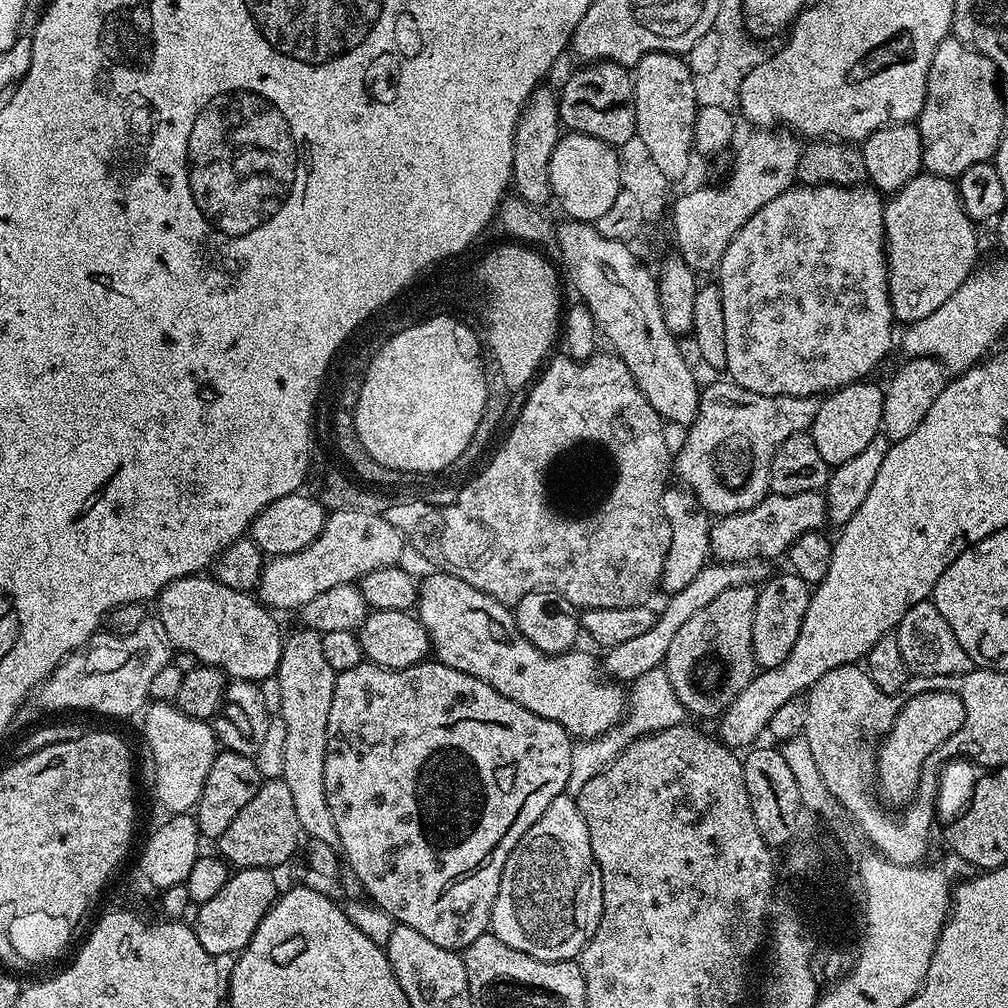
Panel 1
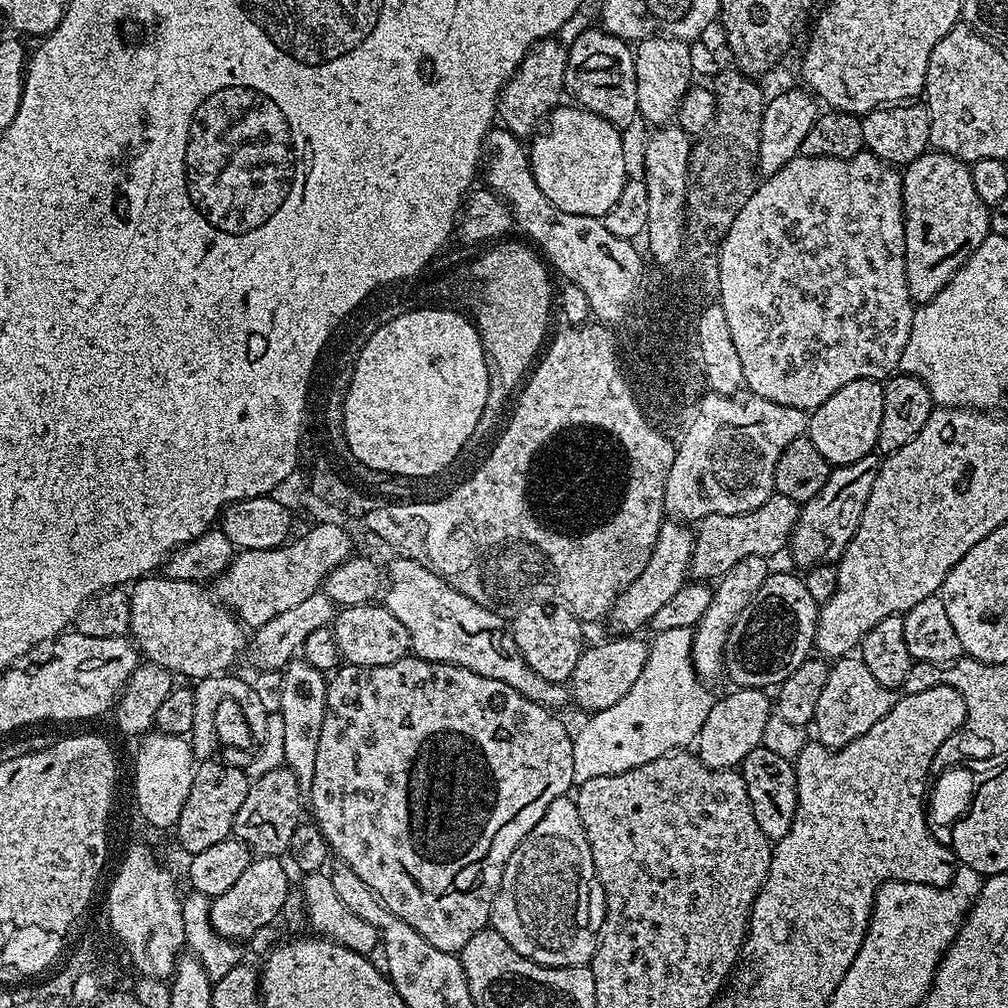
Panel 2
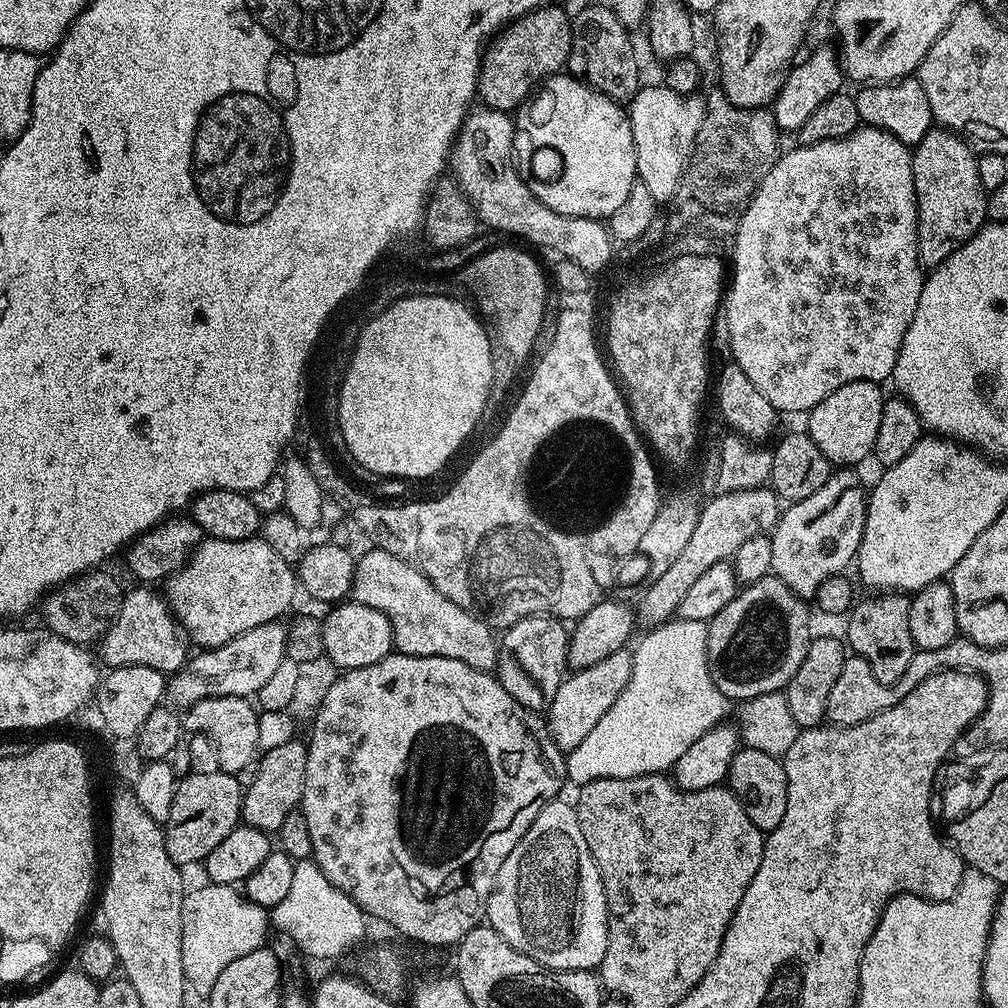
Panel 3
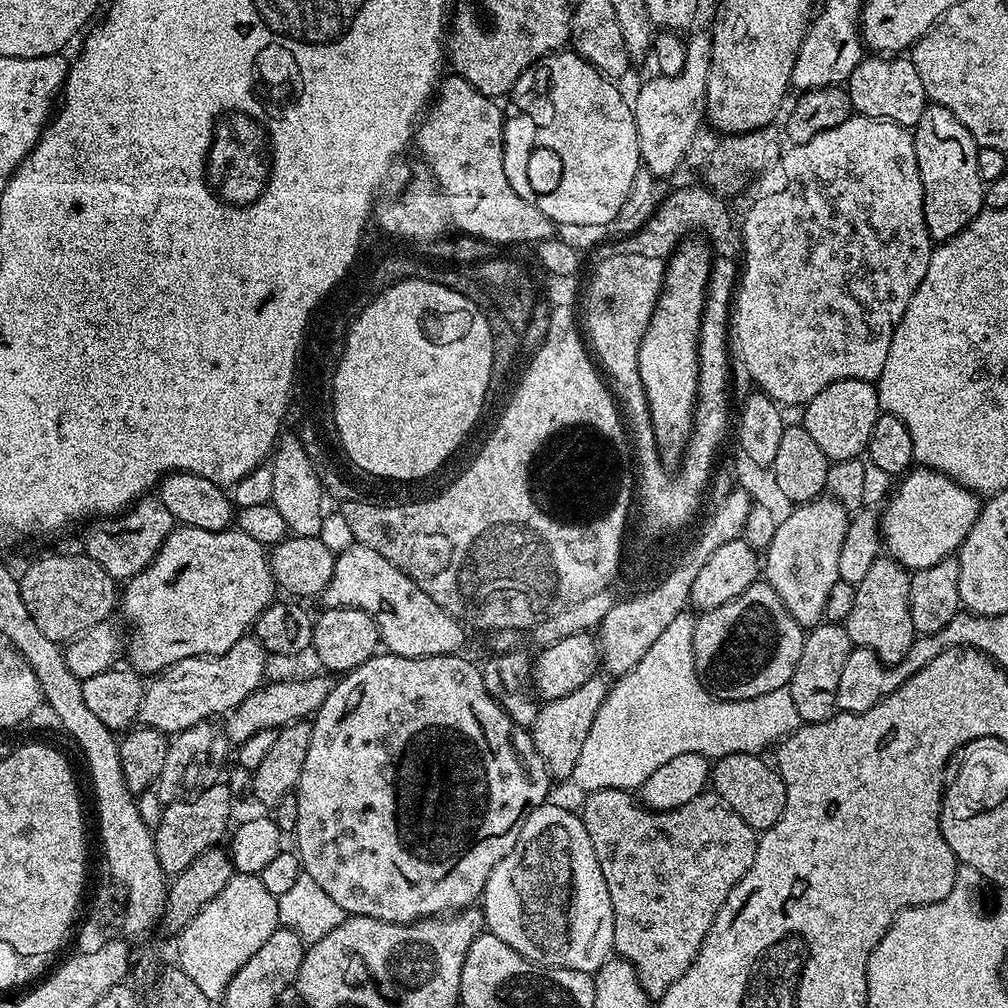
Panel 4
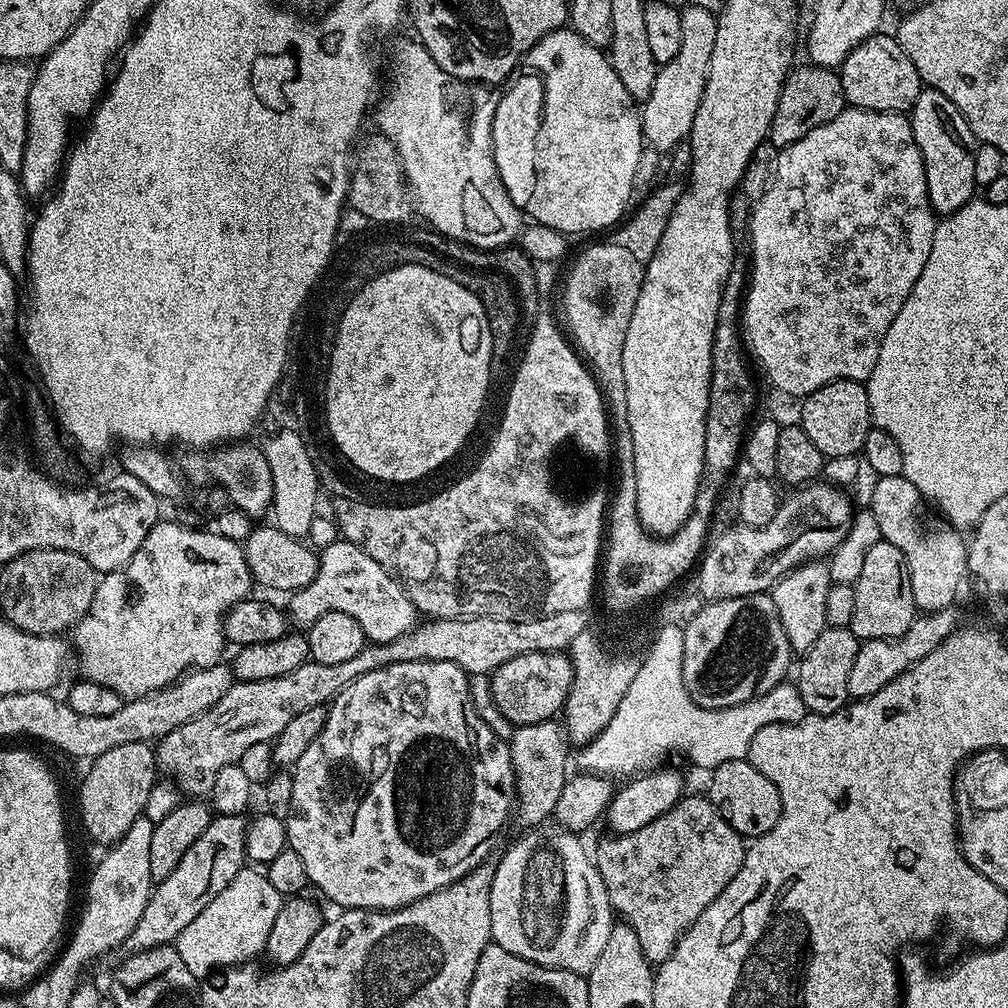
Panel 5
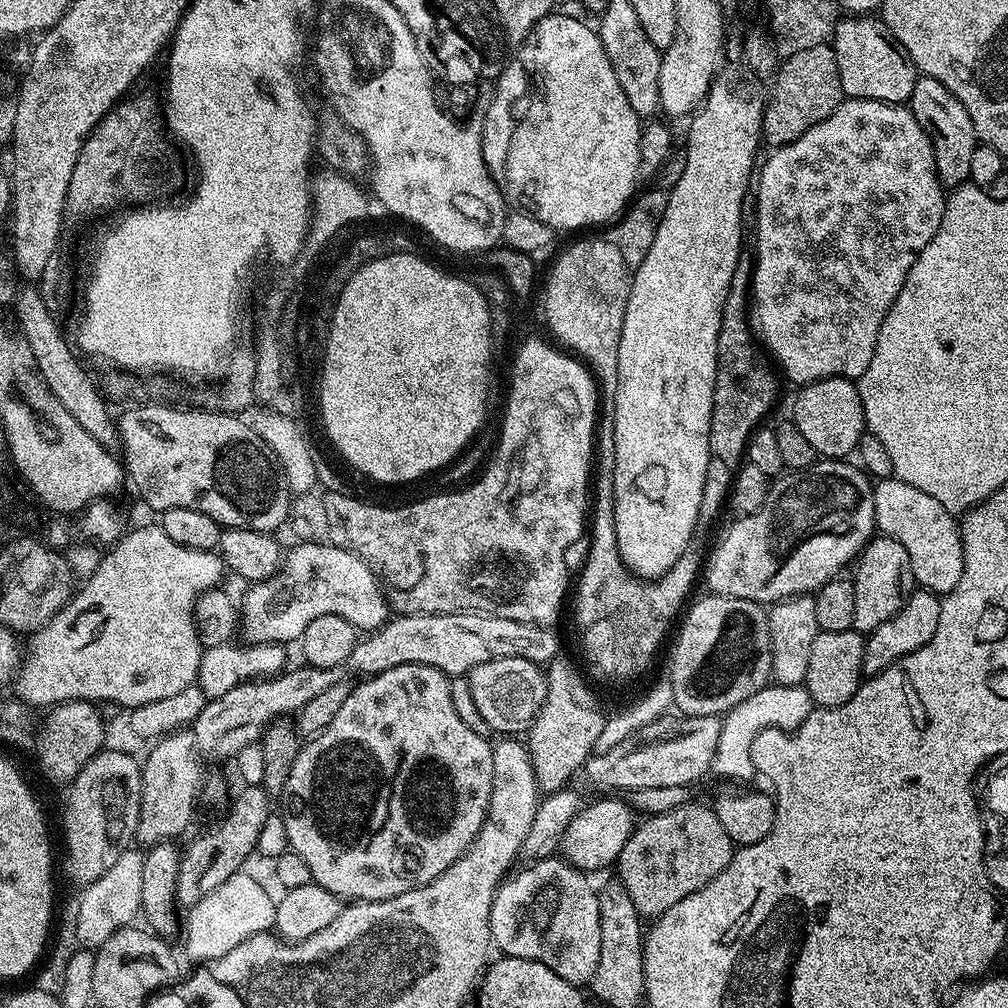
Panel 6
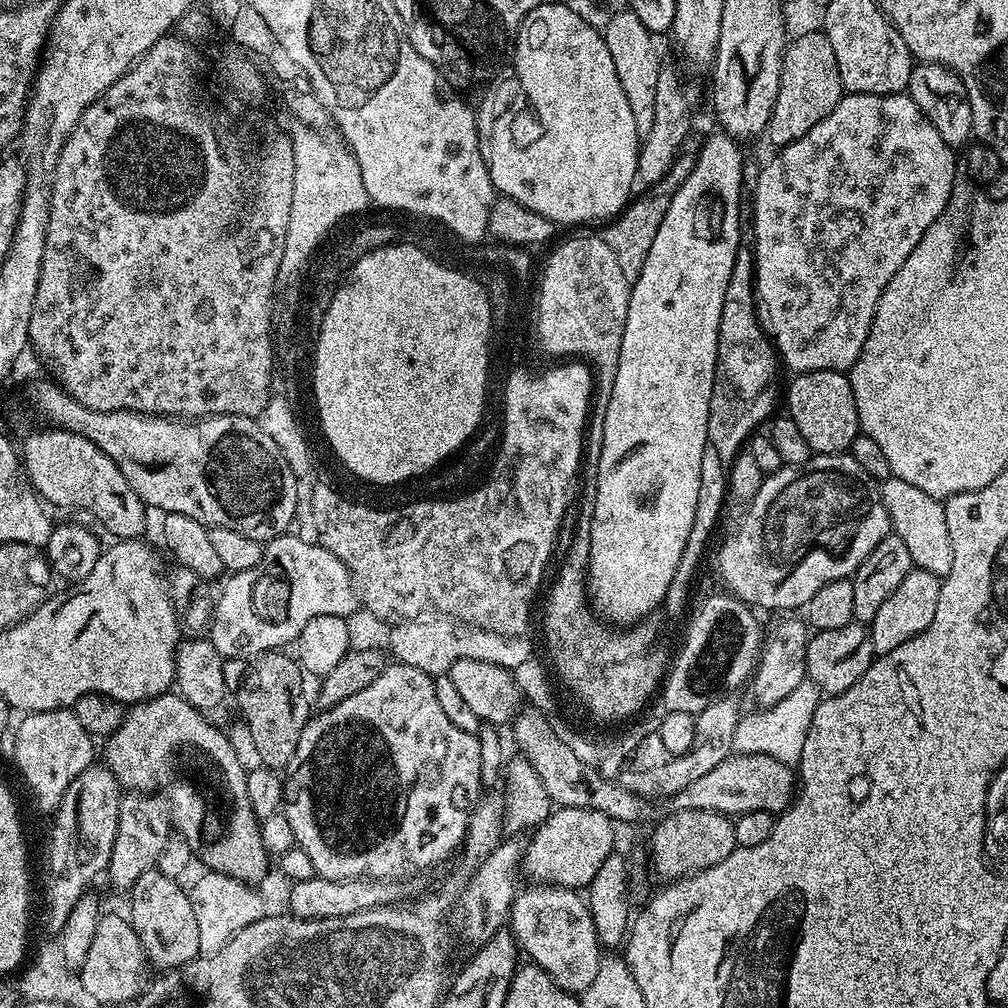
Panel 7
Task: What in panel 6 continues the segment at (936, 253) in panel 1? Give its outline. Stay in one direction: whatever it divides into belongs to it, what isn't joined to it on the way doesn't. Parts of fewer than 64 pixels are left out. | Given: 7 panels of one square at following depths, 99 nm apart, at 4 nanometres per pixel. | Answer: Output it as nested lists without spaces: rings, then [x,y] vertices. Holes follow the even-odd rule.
[[[917,75],[914,82],[914,90],[906,102],[907,107],[912,109],[914,118],[918,118],[918,126],[926,130],[926,134],[932,143],[934,150],[934,166],[945,189],[957,188],[959,184],[965,183],[970,174],[970,161],[977,146],[976,131],[970,122],[970,114],[966,114],[966,106],[929,76]]]

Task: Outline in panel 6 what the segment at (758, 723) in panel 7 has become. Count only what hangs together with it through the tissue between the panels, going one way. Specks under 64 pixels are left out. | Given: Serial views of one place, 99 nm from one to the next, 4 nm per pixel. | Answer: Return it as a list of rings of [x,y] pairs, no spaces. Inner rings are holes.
[[[769,683],[768,687],[758,690],[758,694],[750,694],[746,702],[734,706],[723,713],[720,721],[720,737],[714,750],[711,771],[720,776],[729,776],[732,780],[744,780],[750,773],[750,742],[754,742],[754,734],[767,728],[781,728],[784,732],[792,732],[812,713],[814,705],[808,689],[803,684]]]

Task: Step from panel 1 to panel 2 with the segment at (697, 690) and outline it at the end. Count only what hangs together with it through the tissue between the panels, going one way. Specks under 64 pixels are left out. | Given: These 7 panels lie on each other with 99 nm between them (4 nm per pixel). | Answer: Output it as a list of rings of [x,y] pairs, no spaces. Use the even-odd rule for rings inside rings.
[[[747,556],[726,570],[726,574],[715,581],[712,588],[710,606],[706,606],[706,614],[695,626],[692,634],[692,664],[705,681],[712,682],[716,675],[724,672],[724,651],[726,638],[742,610],[750,606],[750,598],[762,590],[766,578],[770,575],[769,561],[762,556]]]

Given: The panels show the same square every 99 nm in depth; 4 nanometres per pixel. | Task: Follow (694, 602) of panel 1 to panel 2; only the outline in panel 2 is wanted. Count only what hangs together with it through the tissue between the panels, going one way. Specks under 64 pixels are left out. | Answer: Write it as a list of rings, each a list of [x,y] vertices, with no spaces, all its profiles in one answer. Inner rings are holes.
[[[620,634],[616,640],[608,640],[605,644],[596,644],[585,647],[583,654],[578,658],[578,666],[574,670],[570,681],[570,696],[580,708],[585,708],[585,713],[601,712],[606,710],[606,706],[614,706],[614,702],[618,702],[618,698],[622,698],[626,694],[630,694],[630,686],[634,686],[634,682],[638,682],[638,674],[642,674],[642,666],[646,666],[646,658],[648,657],[649,641],[639,640],[641,637],[636,634]]]

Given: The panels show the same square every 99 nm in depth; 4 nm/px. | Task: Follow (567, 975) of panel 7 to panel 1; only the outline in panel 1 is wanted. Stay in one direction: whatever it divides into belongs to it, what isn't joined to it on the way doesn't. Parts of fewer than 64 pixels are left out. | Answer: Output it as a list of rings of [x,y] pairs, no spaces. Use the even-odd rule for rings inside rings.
[[[575,795],[554,798],[554,802],[546,806],[542,818],[522,834],[518,846],[514,846],[510,858],[506,858],[492,907],[491,935],[535,960],[576,960],[589,938],[596,933],[603,913],[602,878],[590,850],[590,834],[576,805]]]

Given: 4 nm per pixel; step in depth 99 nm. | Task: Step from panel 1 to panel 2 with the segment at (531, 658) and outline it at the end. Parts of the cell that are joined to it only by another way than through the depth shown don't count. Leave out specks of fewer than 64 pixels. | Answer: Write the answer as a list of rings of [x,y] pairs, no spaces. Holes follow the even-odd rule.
[[[396,558],[393,561],[393,564],[386,568],[386,591],[382,596],[382,604],[390,610],[390,614],[394,614],[394,618],[398,618],[398,622],[402,622],[402,626],[406,626],[412,643],[411,655],[435,664],[462,666],[466,670],[474,670],[474,674],[482,674],[482,678],[506,682],[506,686],[514,686],[518,694],[530,698],[536,704],[543,704],[549,710],[560,710],[556,708],[562,707],[566,702],[569,703],[570,692],[564,684],[550,682],[542,678],[542,674],[534,674],[534,670],[530,670],[501,613],[486,610],[486,606],[478,606],[474,598],[466,598],[466,594],[454,590],[454,586],[447,584],[437,572],[430,571],[418,562],[403,558]]]

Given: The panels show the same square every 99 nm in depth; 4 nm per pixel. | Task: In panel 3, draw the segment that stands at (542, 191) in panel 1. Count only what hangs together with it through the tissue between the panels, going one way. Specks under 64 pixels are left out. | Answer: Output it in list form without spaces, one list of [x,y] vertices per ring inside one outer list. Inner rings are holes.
[[[563,7],[535,8],[527,16],[519,16],[508,27],[500,29],[484,49],[480,61],[480,77],[476,80],[478,96],[483,107],[502,110],[509,114],[515,113],[515,108],[531,94],[535,84],[543,85],[549,76],[557,75],[567,65],[571,52],[572,21],[565,14]]]

